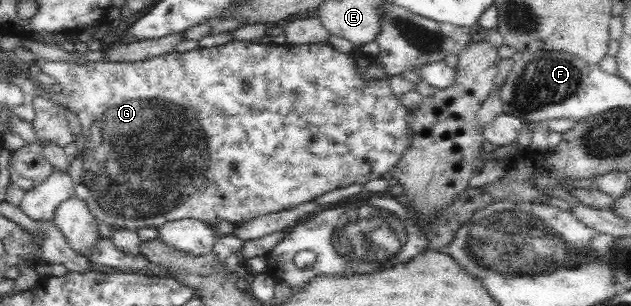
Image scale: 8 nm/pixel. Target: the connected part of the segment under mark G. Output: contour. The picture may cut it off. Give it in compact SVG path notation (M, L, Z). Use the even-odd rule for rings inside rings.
M227 42L224 45L220 45L218 47L210 47L210 49L192 49L192 51L186 51L186 53L176 53L176 52L168 52L163 55L150 58L144 61L136 61L136 62L104 62L103 60L96 62L70 62L69 60L60 60L60 61L36 61L34 64L35 70L42 71L47 73L48 75L52 75L54 77L55 83L61 87L61 90L56 93L52 91L50 88L41 89L39 87L35 87L32 84L27 84L25 86L25 94L29 97L29 99L34 99L36 96L43 97L44 99L49 99L58 106L60 109L69 111L78 117L78 123L80 123L80 127L82 129L82 134L77 141L77 155L76 159L70 160L71 165L69 169L69 176L72 178L72 181L75 185L75 194L76 197L84 200L86 202L89 214L94 218L94 221L97 223L98 234L100 237L104 235L107 237L109 235L109 231L112 229L125 229L126 231L135 231L138 233L140 229L144 229L144 227L155 227L158 228L160 225L164 225L166 222L174 222L180 219L186 218L196 218L204 221L204 223L208 224L210 227L215 227L215 225L222 221L222 219L228 219L233 224L237 224L238 222L250 221L255 217L260 217L261 215L266 215L269 213L274 213L283 209L290 209L291 207L296 207L301 203L306 203L308 201L313 201L316 198L320 197L323 193L327 191L332 191L344 186L349 186L352 184L360 184L362 185L364 182L374 179L374 177L381 177L386 172L390 171L391 167L395 165L396 162L402 158L404 148L407 146L407 143L411 141L411 131L408 129L408 120L406 120L406 111L398 105L398 99L392 95L390 88L388 87L388 75L386 71L383 70L382 63L378 63L374 57L368 61L366 59L366 55L363 53L354 53L354 59L350 57L350 55L342 55L342 53L338 53L338 51L329 43L308 43L306 45L257 45L250 42ZM366 73L370 73L370 95L348 95L348 93L360 93L360 91L366 91L362 85L366 85L366 83L362 83L364 81L364 77L366 77Z

